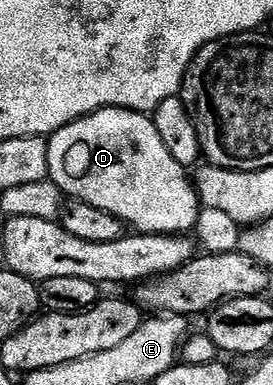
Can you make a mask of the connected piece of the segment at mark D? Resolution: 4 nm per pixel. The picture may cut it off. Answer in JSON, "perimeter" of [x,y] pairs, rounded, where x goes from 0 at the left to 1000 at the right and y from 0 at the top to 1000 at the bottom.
{"perimeter":[[[381,275],[374,286],[355,286],[344,296],[319,296],[308,306],[278,306],[260,322],[205,338],[176,361],[176,374],[179,462],[212,483],[227,506],[286,514],[348,540],[377,540],[377,551],[407,551],[407,561],[421,561],[436,574],[458,579],[462,590],[520,608],[678,608],[703,600],[722,582],[729,517],[711,475],[700,470],[681,434],[659,431],[641,416],[641,405],[626,405],[626,395],[612,395],[612,374],[597,374],[597,361],[582,356],[582,343],[542,294],[509,286],[454,286],[432,275]]]}

